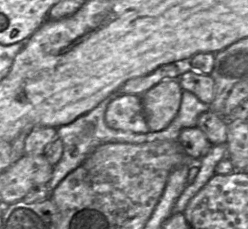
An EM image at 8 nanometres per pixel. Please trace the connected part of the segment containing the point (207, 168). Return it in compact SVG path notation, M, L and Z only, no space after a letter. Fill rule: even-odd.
M227 143L212 145L206 156L200 159L200 169L195 180L188 184L177 199L172 213L183 213L191 198L200 191L216 173L216 165L228 156Z

